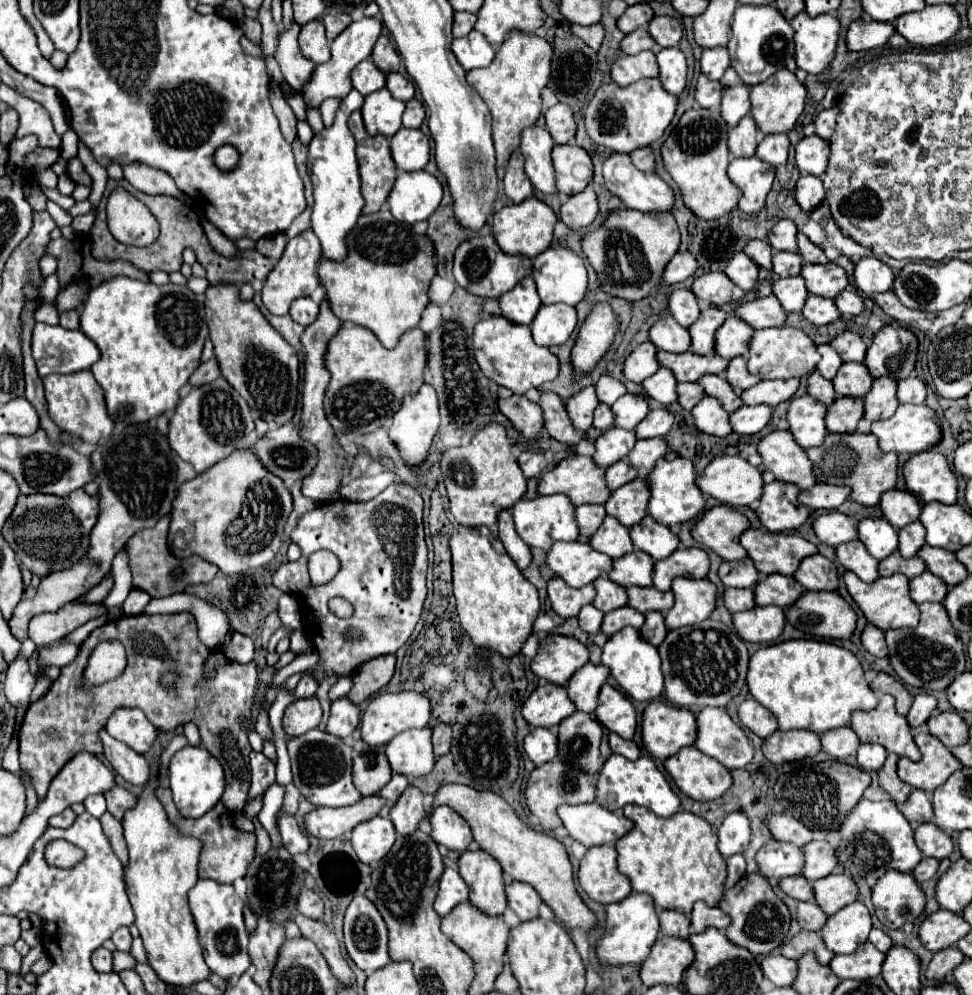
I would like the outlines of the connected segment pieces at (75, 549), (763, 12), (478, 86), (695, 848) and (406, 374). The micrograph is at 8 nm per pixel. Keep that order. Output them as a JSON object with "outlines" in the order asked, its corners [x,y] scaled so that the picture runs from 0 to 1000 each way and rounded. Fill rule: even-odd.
{"outlines":[[[[85,491],[75,493],[69,499],[57,499],[57,497],[22,497],[13,516],[5,524],[5,530],[1,538],[11,548],[15,556],[20,556],[24,562],[24,568],[28,568],[34,576],[46,580],[50,574],[61,574],[73,570],[79,562],[83,562],[92,550],[92,536],[100,524],[102,518],[102,504],[100,499],[90,497]]],[[[760,5],[754,13],[752,37],[748,43],[752,65],[766,85],[775,87],[810,65],[818,53],[816,29],[795,5]]],[[[526,31],[513,47],[507,63],[497,69],[480,73],[480,83],[495,95],[507,118],[507,144],[511,154],[511,168],[524,164],[526,154],[534,148],[534,136],[540,128],[548,128],[557,116],[557,89],[567,79],[567,45],[552,37],[536,31]]],[[[643,809],[641,817],[653,831],[633,849],[635,869],[647,881],[651,895],[670,899],[676,914],[697,914],[705,920],[711,918],[715,906],[725,906],[729,912],[740,910],[748,873],[738,855],[738,839],[723,821],[699,815],[697,819],[680,823],[655,809]]],[[[353,327],[336,347],[334,365],[341,375],[341,383],[334,395],[334,417],[345,433],[365,433],[365,435],[382,435],[392,429],[396,421],[402,421],[406,413],[413,409],[413,401],[417,395],[429,393],[435,385],[435,369],[437,369],[437,337],[433,331],[421,331],[413,337],[408,349],[396,351],[390,341],[376,329],[369,327]]]]}

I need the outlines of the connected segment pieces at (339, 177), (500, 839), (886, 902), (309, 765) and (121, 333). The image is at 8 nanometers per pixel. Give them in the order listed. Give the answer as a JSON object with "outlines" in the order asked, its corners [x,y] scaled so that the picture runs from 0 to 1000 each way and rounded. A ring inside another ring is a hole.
{"outlines":[[[[361,91],[349,106],[345,114],[345,122],[341,128],[332,128],[328,134],[324,134],[320,146],[318,146],[318,176],[322,184],[322,196],[324,196],[324,208],[322,208],[322,232],[330,242],[332,258],[351,262],[357,256],[355,238],[367,224],[371,210],[373,210],[373,198],[371,198],[371,182],[369,182],[369,170],[367,170],[367,158],[365,158],[365,140],[357,128],[357,120],[363,112],[373,108],[373,95],[369,91]]],[[[464,787],[464,789],[452,791],[443,813],[448,809],[450,811],[460,809],[466,815],[470,815],[485,829],[487,843],[493,849],[493,853],[503,857],[507,863],[511,863],[511,867],[517,871],[517,875],[524,877],[528,883],[532,883],[536,887],[544,887],[557,899],[557,904],[571,916],[571,920],[577,926],[581,926],[587,934],[598,932],[598,934],[606,936],[612,932],[612,928],[614,928],[612,920],[604,914],[604,910],[598,906],[598,902],[592,895],[590,871],[587,871],[587,865],[583,861],[579,847],[575,847],[571,841],[565,841],[561,837],[544,835],[534,825],[534,821],[530,819],[530,815],[517,801],[513,801],[505,795],[491,795],[480,789]]],[[[913,875],[902,885],[896,906],[904,926],[913,934],[937,932],[952,912],[952,899],[939,879],[925,875]]],[[[320,733],[310,741],[295,745],[301,787],[310,799],[326,811],[357,811],[371,803],[371,797],[361,785],[361,751],[353,743],[328,733]]],[[[133,278],[108,282],[92,292],[83,311],[83,333],[96,341],[104,353],[104,361],[94,373],[108,393],[110,411],[118,425],[145,425],[180,411],[186,391],[194,385],[197,375],[205,367],[207,351],[213,341],[209,303],[194,292],[194,288],[178,284],[157,286]]]]}

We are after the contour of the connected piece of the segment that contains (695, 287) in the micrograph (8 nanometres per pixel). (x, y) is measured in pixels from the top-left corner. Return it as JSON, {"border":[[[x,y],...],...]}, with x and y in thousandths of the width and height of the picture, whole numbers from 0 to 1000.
{"border":[[[723,274],[713,282],[711,292],[719,303],[736,309],[742,309],[746,305],[760,305],[766,296],[766,292],[752,284],[746,274]]]}

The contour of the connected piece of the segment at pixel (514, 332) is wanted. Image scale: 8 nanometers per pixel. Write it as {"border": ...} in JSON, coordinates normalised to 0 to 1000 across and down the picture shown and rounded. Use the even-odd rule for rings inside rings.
{"border":[[[505,317],[489,327],[487,351],[499,379],[534,397],[538,397],[542,391],[555,391],[559,385],[569,383],[575,375],[575,361],[563,349],[550,347],[546,329],[526,325],[517,317]]]}

